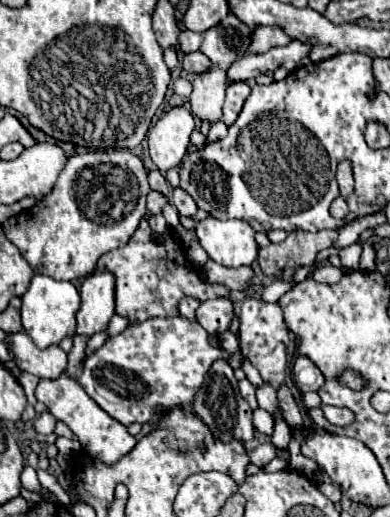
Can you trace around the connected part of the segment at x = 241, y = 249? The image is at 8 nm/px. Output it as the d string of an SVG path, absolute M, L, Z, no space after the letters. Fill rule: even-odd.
M207 217L195 227L201 247L207 255L225 267L251 265L257 259L259 245L255 241L255 231L245 219L215 219Z

